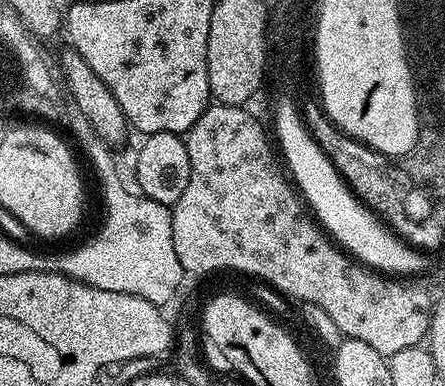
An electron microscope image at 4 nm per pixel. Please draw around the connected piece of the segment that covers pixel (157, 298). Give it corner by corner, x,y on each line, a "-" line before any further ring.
94,147
90,159
98,166
98,175
102,178
102,195
107,203
106,224
83,247
60,256
57,270
96,289
128,293
155,305
168,301
179,294
178,286
184,278
172,245
171,208
147,199
141,193
130,192
118,180
114,159
108,152

